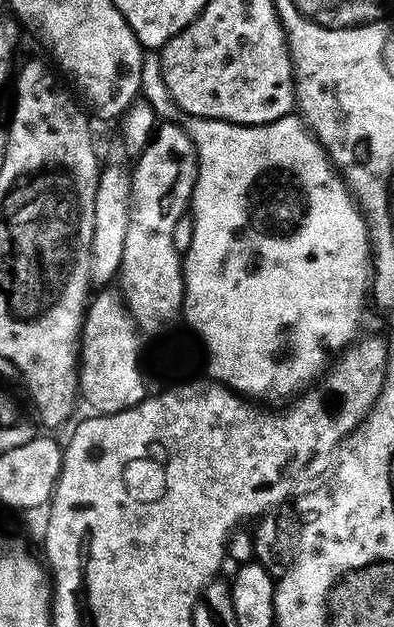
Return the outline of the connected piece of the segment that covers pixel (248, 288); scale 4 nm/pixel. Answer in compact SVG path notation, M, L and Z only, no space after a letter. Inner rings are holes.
M288 115L271 121L267 125L234 125L228 121L214 121L208 117L187 117L185 121L185 128L187 133L193 139L195 144L195 150L199 156L199 174L195 180L195 190L191 196L191 204L189 206L189 212L193 219L193 243L189 243L189 251L182 258L183 262L183 283L185 286L185 321L192 325L197 332L203 336L201 340L202 348L205 350L205 365L209 370L211 368L210 376L214 380L224 384L229 389L235 390L241 395L246 395L251 399L263 399L259 397L268 397L268 402L275 403L278 397L287 397L283 399L291 399L296 395L304 392L308 387L314 386L316 382L322 378L325 370L328 368L329 362L332 360L333 355L338 354L340 351L347 348L360 336L361 330L359 330L359 324L363 321L363 308L366 307L367 301L369 305L369 290L371 288L371 279L373 276L372 270L369 268L369 249L364 242L368 240L367 236L367 222L364 221L362 213L359 212L358 205L353 203L353 198L347 188L346 181L339 176L338 169L331 163L330 157L327 156L327 152L324 151L322 143L315 138L315 134L311 132L307 127L306 121L299 115ZM287 213L303 213L303 218L295 225L295 230L292 233L287 233Z

